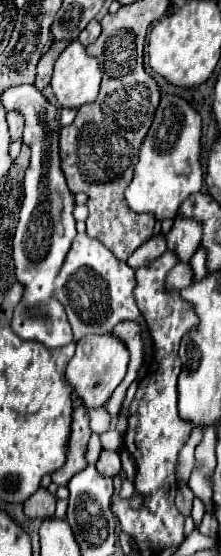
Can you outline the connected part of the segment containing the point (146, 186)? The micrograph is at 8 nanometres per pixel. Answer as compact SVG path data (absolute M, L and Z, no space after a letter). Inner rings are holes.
M162 94L152 126L142 142L134 178L124 192L128 208L136 214L152 214L156 220L176 218L180 204L202 190L204 172L200 166L200 114L180 96Z

